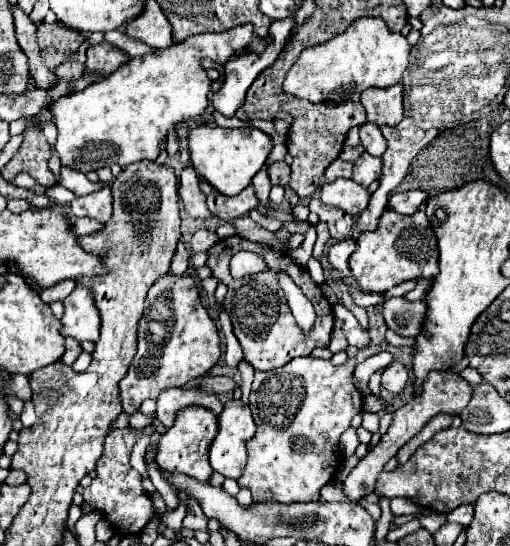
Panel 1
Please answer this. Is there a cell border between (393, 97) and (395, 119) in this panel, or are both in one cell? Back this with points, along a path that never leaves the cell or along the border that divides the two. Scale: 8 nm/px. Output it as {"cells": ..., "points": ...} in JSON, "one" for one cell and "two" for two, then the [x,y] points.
{"cells":"one","points":[[393,108]]}

